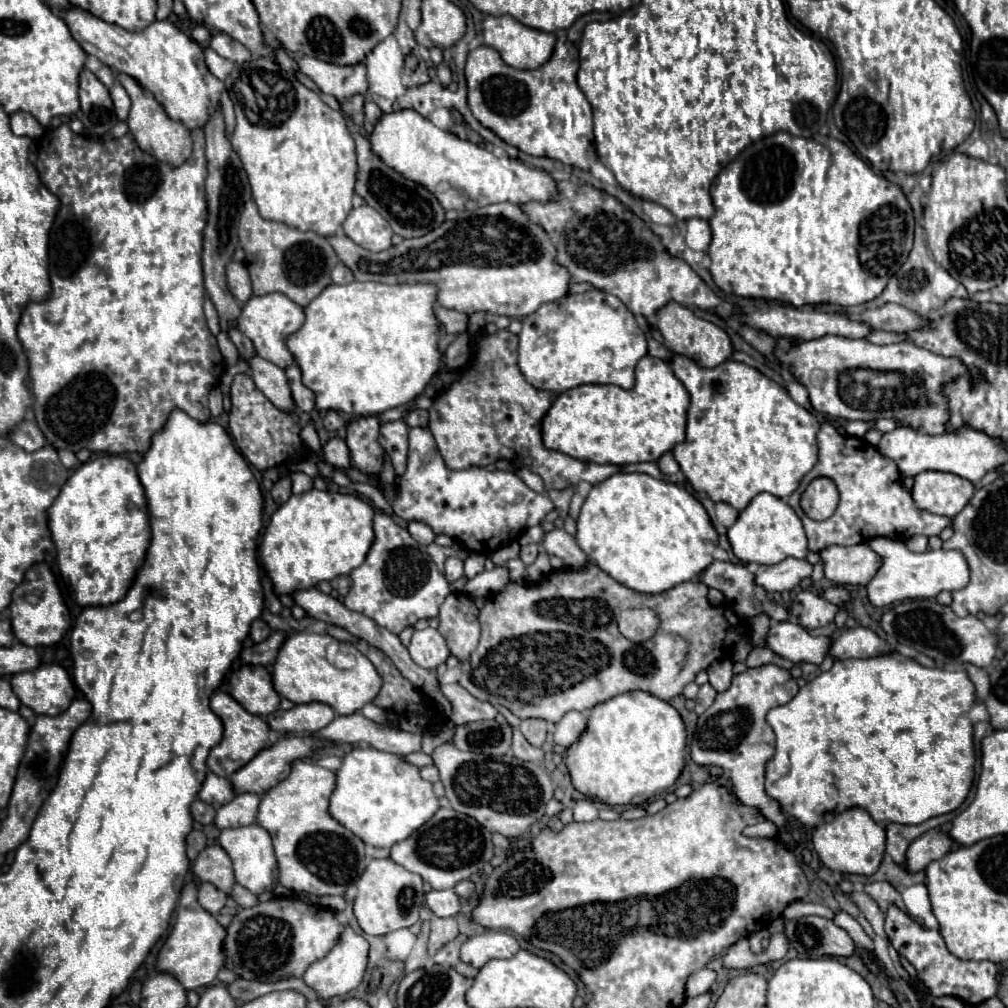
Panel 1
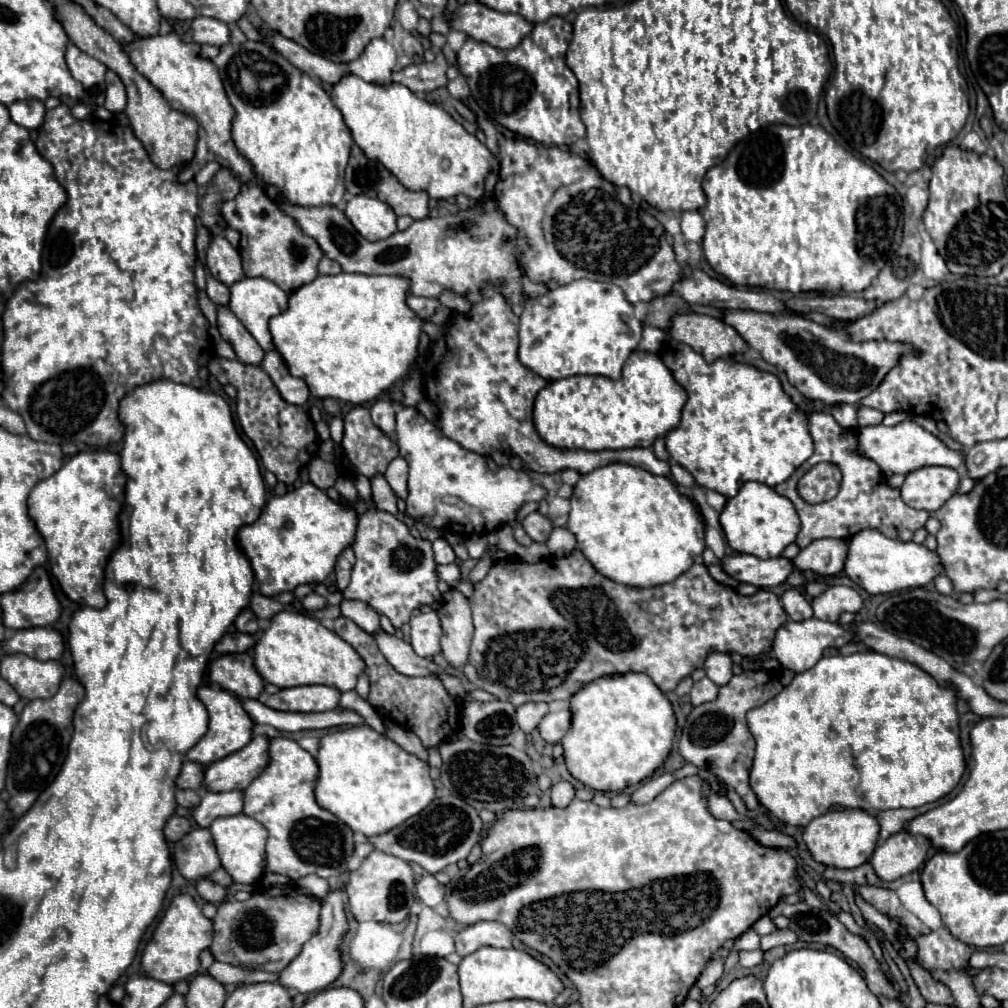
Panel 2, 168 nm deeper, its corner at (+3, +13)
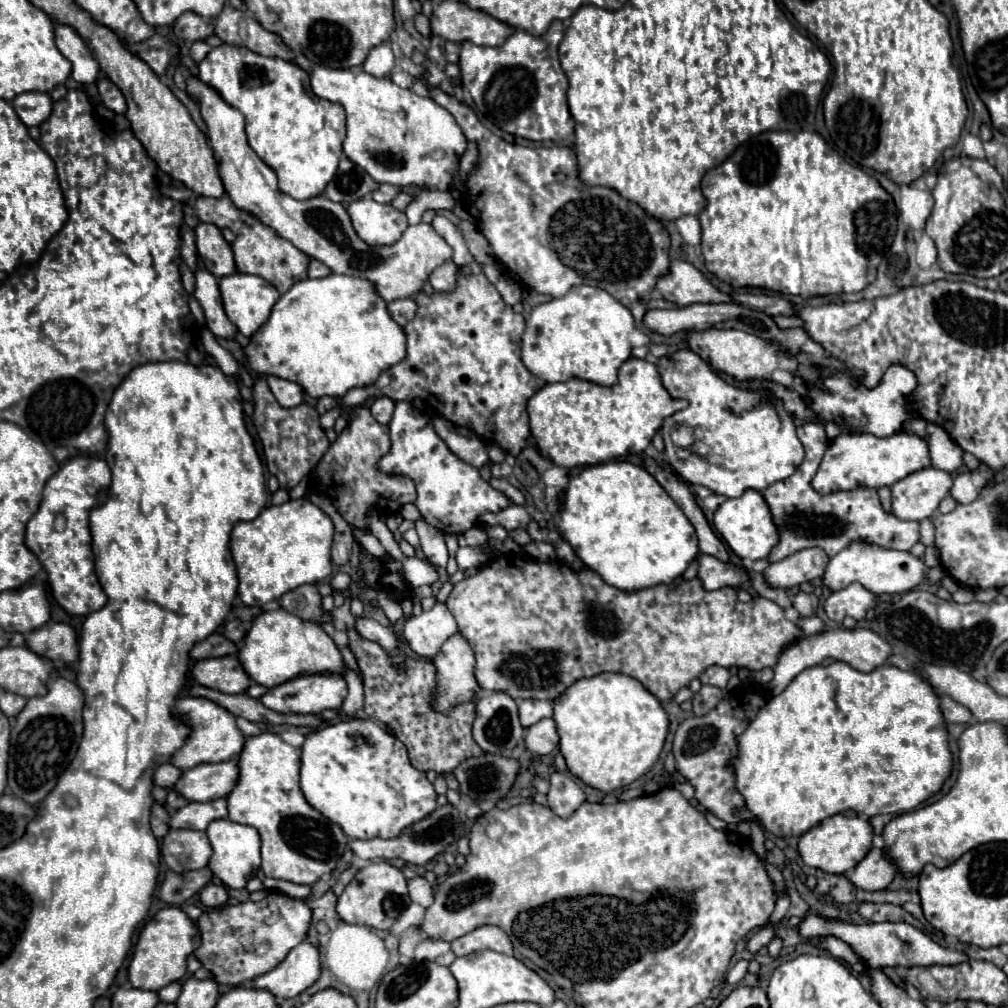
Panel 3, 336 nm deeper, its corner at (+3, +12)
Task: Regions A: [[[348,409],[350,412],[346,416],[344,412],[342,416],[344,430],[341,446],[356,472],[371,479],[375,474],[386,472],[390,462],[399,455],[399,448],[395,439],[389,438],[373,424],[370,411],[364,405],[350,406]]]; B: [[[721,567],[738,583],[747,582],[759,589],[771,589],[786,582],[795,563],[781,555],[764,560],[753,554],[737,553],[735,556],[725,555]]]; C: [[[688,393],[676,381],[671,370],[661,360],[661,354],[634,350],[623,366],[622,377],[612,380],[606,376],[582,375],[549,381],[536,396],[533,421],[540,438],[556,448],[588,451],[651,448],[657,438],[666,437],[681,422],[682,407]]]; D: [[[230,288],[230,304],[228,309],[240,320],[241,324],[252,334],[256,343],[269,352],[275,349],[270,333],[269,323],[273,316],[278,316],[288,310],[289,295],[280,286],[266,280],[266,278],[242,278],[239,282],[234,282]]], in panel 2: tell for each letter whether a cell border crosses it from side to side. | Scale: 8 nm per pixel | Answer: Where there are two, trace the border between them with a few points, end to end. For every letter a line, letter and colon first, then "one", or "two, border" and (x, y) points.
A: one
B: one
C: one
D: one

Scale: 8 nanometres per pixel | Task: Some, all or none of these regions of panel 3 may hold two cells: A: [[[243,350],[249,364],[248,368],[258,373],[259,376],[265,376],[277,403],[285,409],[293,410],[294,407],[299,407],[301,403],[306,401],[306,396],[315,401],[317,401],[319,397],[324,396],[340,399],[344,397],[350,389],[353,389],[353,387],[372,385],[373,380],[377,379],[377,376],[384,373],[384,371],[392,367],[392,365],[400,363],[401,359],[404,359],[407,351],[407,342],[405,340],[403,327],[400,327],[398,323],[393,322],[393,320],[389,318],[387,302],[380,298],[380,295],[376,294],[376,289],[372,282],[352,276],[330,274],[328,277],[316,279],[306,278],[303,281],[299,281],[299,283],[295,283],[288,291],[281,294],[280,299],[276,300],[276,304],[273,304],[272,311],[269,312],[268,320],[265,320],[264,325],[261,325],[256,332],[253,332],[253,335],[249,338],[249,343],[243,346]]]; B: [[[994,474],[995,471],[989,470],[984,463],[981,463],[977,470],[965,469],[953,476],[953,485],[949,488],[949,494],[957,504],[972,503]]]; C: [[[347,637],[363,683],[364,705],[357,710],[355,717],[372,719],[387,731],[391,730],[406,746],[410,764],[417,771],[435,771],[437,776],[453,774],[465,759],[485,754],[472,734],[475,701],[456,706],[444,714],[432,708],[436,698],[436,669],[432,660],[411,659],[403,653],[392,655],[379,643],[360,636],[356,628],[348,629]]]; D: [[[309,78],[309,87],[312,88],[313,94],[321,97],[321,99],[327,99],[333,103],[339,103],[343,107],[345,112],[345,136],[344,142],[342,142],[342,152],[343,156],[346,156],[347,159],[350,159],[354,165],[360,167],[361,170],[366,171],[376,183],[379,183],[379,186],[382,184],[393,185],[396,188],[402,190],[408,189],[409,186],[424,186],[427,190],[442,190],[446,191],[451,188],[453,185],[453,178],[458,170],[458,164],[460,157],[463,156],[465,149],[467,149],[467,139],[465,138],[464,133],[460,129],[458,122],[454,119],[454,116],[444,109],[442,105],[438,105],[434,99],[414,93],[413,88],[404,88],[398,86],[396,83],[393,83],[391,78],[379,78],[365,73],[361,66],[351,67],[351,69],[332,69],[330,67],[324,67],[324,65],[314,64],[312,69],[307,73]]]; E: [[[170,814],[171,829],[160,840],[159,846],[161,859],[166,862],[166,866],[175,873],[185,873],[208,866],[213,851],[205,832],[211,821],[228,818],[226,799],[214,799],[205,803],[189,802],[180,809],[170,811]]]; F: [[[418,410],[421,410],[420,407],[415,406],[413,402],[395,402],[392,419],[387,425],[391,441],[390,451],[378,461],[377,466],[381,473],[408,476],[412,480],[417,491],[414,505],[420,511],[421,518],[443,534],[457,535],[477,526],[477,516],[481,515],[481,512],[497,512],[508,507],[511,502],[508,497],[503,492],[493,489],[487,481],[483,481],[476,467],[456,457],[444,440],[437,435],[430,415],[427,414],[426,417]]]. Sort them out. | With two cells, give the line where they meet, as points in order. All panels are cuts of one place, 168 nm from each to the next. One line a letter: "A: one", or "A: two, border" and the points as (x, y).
A: two, border (265, 376), (271, 374), (292, 380), (306, 395)
B: one
C: one
D: one
E: two, border (171, 828), (181, 827), (205, 831)
F: one

